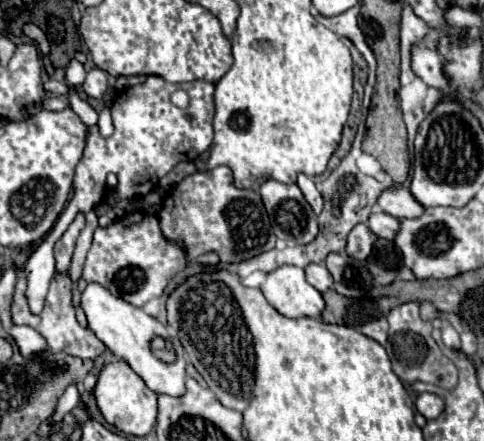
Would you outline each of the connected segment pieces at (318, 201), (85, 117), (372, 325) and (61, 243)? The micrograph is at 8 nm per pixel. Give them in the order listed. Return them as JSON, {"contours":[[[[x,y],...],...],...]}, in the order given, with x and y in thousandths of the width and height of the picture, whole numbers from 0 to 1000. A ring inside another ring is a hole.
{"contours":[[[[616,397],[616,424],[624,429],[632,456],[645,465],[649,483],[661,488],[661,478],[665,478],[665,460],[669,460],[669,456],[665,456],[665,442],[657,438],[657,429],[653,429],[645,401],[636,401],[636,397]]],[[[145,211],[145,238],[161,256],[161,265],[174,274],[178,288],[194,288],[202,279],[202,256],[178,229],[169,229],[157,211]]],[[[777,723],[777,728],[764,728],[756,737],[748,737],[748,755],[773,773],[781,773],[785,782],[798,778],[802,769],[802,728],[798,723]]],[[[161,483],[157,497],[149,501],[149,510],[136,519],[136,528],[116,546],[112,578],[116,578],[116,615],[120,615],[120,619],[136,619],[136,610],[145,605],[157,537],[161,537],[161,528],[169,524],[169,515],[176,515],[176,508],[174,483]]]]}

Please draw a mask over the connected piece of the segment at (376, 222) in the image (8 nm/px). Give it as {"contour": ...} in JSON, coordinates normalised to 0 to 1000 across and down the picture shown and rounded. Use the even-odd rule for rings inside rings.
{"contour":[[[773,483],[764,488],[760,497],[760,515],[781,533],[781,537],[793,537],[793,542],[814,542],[822,519],[826,519],[826,501],[802,483]]]}

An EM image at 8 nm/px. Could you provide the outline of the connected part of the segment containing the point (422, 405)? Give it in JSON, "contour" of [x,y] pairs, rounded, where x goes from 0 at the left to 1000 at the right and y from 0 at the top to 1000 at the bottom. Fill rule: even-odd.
{"contour":[[[868,891],[860,905],[860,927],[868,941],[880,946],[880,955],[893,955],[913,937],[917,909],[897,891]]]}

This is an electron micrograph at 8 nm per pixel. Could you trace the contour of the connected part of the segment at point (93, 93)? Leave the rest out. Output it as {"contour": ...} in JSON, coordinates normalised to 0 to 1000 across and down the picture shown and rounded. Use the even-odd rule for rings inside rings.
{"contour":[[[202,152],[186,156],[182,170],[178,170],[178,184],[174,184],[169,202],[178,206],[182,220],[194,220],[194,224],[211,229],[215,211],[219,211],[219,202],[223,202],[223,166],[215,166],[215,161],[202,156]]]}

